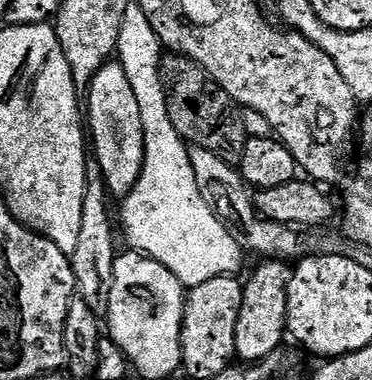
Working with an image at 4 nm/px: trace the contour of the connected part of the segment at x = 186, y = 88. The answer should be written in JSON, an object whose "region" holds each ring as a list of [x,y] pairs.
{"region":[[[181,53],[165,56],[160,63],[160,77],[168,92],[170,123],[189,146],[197,145],[206,151],[218,154],[228,165],[239,166],[242,151],[249,136],[242,123],[242,109],[236,100],[218,84],[198,63]]]}

